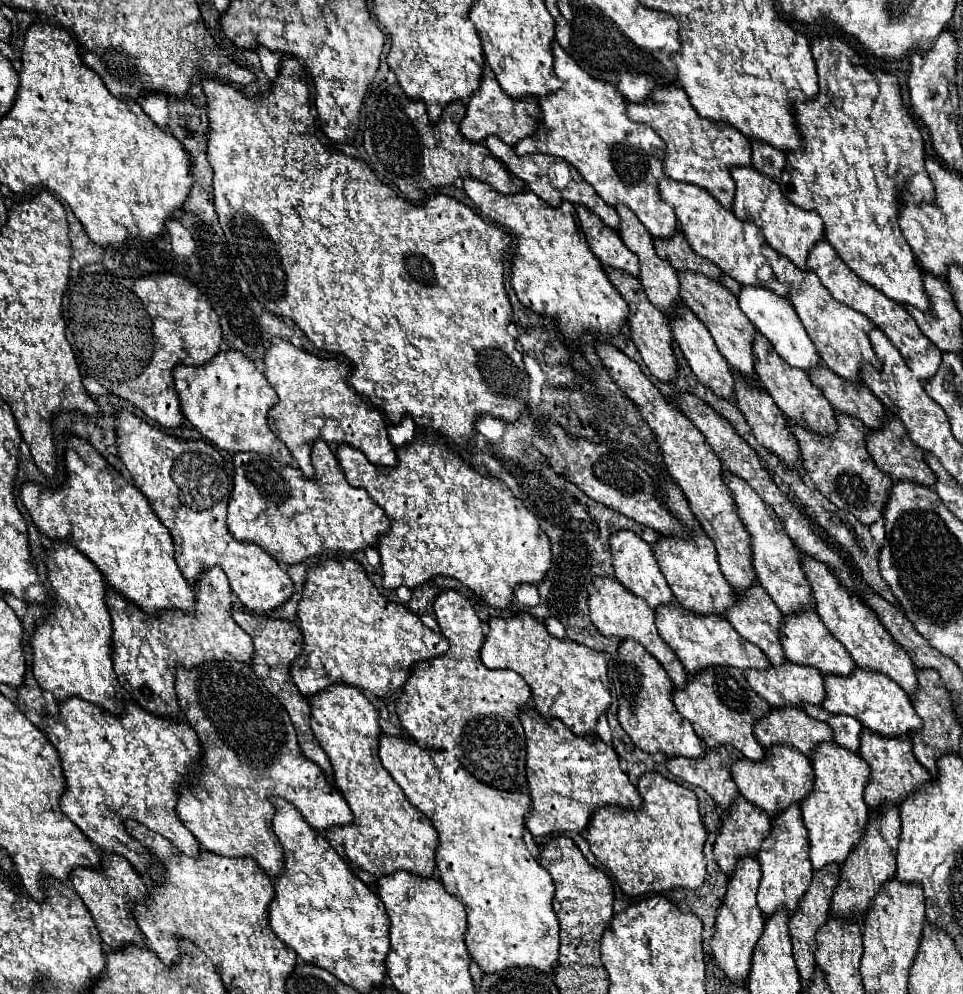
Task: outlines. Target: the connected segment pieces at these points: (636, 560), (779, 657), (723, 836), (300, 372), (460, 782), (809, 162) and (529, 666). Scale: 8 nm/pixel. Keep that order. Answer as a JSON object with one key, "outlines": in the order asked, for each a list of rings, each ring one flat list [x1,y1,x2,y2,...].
{"outlines":[[[617,531,611,537,611,551,613,551,613,567,615,567,615,577,617,581,631,591,633,595,641,597,647,601,651,609,657,609,661,605,669,605,673,601,673,593,667,587,667,581,655,561,653,549,633,531]],[[761,585,751,587,745,595,737,597,735,607,729,609,727,613,727,621,733,625,733,629,747,641,751,641,753,645,757,645,765,657,771,661,773,667,781,667,781,663,787,661,783,649,781,649,781,627,783,627,783,613,777,609,777,605,773,603,773,599,765,593,765,589]],[[741,795,733,801,731,805,731,811,723,817,723,827,717,835,717,841,713,845,713,851,715,851,715,861,717,865,721,867,721,871,731,877,733,875,733,869,739,861,739,857,755,857,761,849,761,843,763,839,767,837,767,833,771,833,771,819,761,811,757,809,755,805,751,805,749,801,745,801]],[[275,339,265,355,265,377,275,389,279,403,269,411,269,425,289,447,305,477,315,477,311,463,313,441,325,441,329,447,351,445,379,467,397,465,395,447,389,441,381,411,365,401,349,385,351,365,339,359,319,359,287,339]],[[381,735,379,759,391,773,397,785,413,807,431,819,439,833,437,847,437,869,439,879,467,911,467,949,483,973,499,973,513,967,533,967,541,973,553,973,559,961,559,921,553,911,555,885,549,873,531,857,523,843,525,817,531,811,529,793,505,793,489,785,483,785,477,777,471,777,457,757,449,751,423,749,417,743]],[[839,37,815,39,811,41,811,51,819,75,819,95,813,101,795,105,805,145,799,151,787,153,785,171,779,183,781,191,793,205,821,215,825,239,863,281,901,305,913,305,925,311,929,309,929,295,925,293,923,273,915,255,901,233,899,207,907,193,915,199,917,207,935,203,935,187,925,171,921,133,901,101,899,81,895,75,879,69,869,73,853,47]],[[519,613,511,619,489,619,489,635,481,649,481,661,489,669,511,669,519,673,533,691,535,709,547,721,561,719,575,735,593,735,597,719,611,707,607,679,609,655,549,635,545,625,529,613]]]}

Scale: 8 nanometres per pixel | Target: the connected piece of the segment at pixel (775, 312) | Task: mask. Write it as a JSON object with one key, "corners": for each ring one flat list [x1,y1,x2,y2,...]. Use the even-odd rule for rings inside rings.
{"corners":[[743,287,739,293,739,307,749,317,749,321,757,327,757,331,769,339,769,343,773,345,773,349,781,355,785,363,789,363,791,367,803,369,805,373,815,367,823,367,823,361,789,299,775,295,773,291,765,287]]}

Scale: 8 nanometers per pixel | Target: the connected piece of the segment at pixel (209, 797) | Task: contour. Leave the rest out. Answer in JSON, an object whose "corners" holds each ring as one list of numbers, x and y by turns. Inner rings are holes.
{"corners":[[213,661,191,671,177,669,175,691,181,711,189,725,195,729,203,747,201,777,195,785,181,789,177,815,183,825,197,837,205,851,225,857,249,857,271,879,279,877,279,873,285,869,285,855,271,825,275,815,271,797,283,797,285,801,289,801,317,831,327,831,335,825,343,827,353,823,353,811,349,809,345,797,335,787,331,787,325,779,325,773,301,753,295,737,295,727,287,711,267,691,251,665]]}

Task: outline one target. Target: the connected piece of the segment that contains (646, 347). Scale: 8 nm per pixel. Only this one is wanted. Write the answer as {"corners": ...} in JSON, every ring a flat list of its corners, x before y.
{"corners":[[605,269,609,281,617,287,617,291,623,295,623,299,629,305,629,327,631,327,631,339,635,341,645,365,649,367,649,371,663,383,671,383,677,377,677,359,673,355,673,335,671,335,671,327,667,323,667,317,651,305,651,301,645,297,645,291,641,289,639,279,635,279,633,275,621,271,621,269]]}

